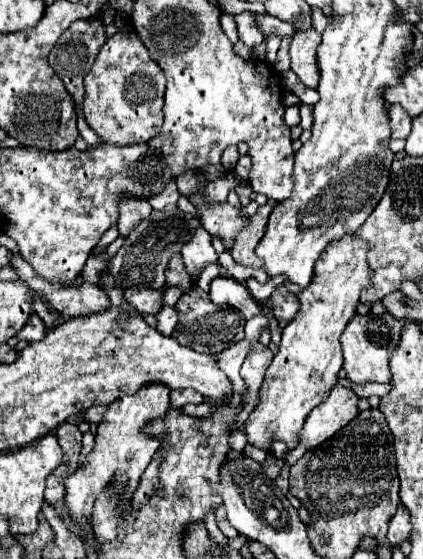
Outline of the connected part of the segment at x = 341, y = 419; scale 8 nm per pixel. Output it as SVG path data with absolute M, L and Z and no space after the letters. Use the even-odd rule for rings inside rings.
M334 386L330 390L328 400L318 404L308 414L308 418L306 418L306 422L300 430L298 446L288 450L286 444L282 444L280 440L272 440L270 442L270 452L276 458L284 460L286 466L292 466L296 460L300 460L304 456L306 450L316 448L318 444L332 438L342 426L346 426L358 414L356 400L358 400L358 396L350 388Z

